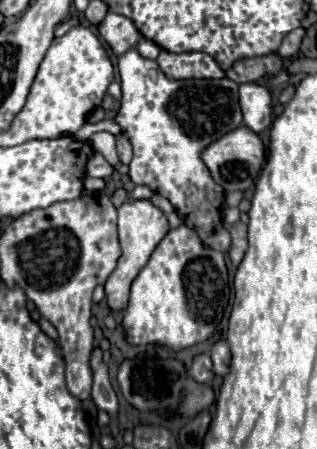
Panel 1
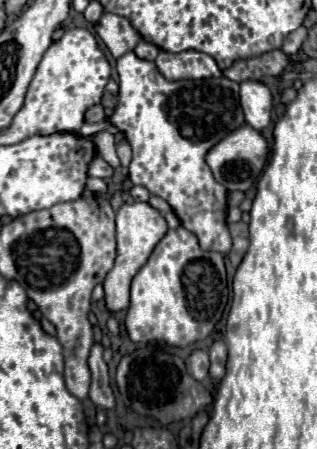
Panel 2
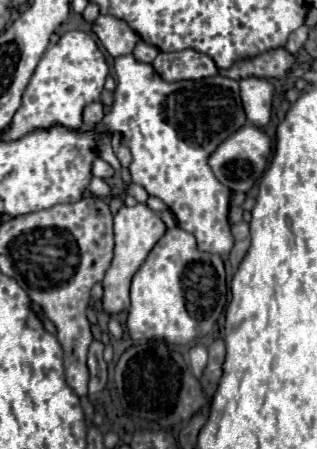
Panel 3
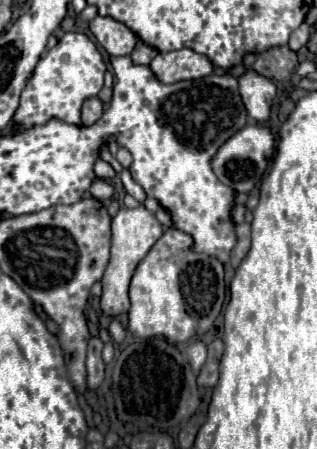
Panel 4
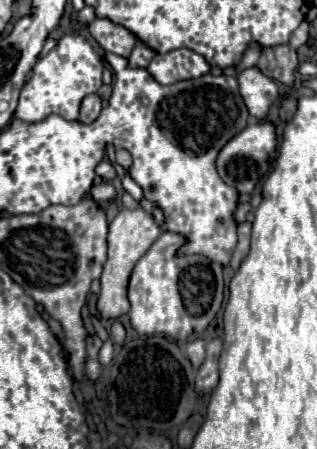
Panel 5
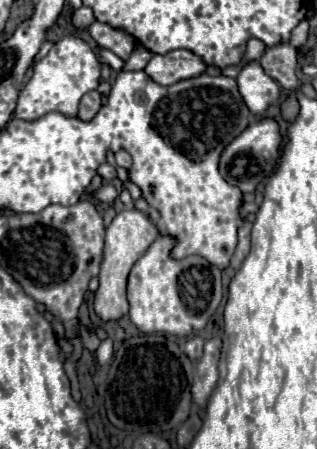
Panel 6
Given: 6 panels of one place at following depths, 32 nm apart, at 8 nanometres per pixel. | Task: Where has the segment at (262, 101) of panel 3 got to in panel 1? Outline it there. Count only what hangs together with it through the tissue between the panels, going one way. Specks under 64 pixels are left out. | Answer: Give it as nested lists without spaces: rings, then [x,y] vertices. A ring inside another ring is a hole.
[[[242,84],[240,86],[240,110],[244,116],[244,126],[260,134],[272,124],[272,106],[270,92],[260,84]]]

